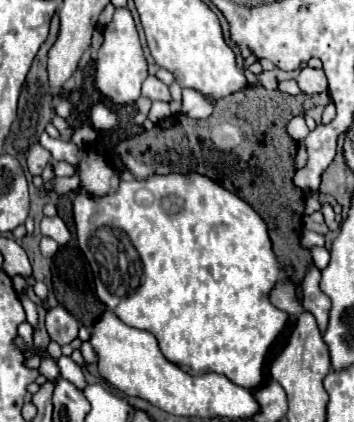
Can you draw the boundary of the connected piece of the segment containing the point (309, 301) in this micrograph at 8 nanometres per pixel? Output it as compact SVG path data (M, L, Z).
M310 264L310 268L306 270L306 276L302 280L302 304L308 312L314 314L320 332L324 332L324 328L328 324L330 300L328 300L328 296L324 296L318 282L320 282L320 270L316 268L316 264Z

